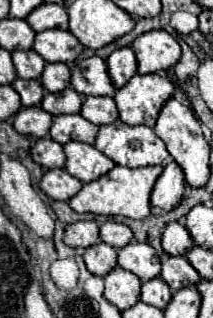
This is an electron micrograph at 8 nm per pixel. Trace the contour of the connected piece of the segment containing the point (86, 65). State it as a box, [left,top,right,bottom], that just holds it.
[71,55,117,97]

